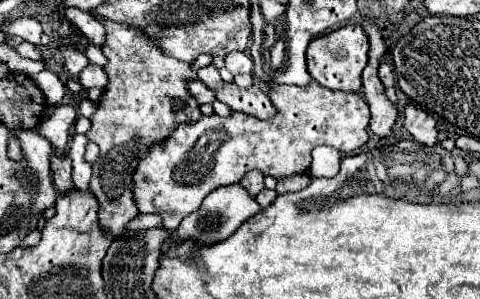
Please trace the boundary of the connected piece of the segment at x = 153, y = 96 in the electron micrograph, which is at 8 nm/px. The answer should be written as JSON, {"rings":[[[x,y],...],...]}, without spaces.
{"rings":[[[102,16],[96,18],[106,24],[108,32],[102,50],[108,56],[104,70],[110,76],[110,84],[98,102],[98,110],[90,118],[92,130],[86,134],[100,148],[100,156],[92,166],[90,192],[100,202],[100,226],[114,238],[120,238],[126,234],[126,224],[132,222],[138,212],[132,198],[132,172],[136,170],[140,156],[144,156],[144,148],[168,138],[168,134],[176,130],[176,124],[200,118],[196,100],[190,96],[188,88],[184,88],[184,80],[196,80],[198,76],[190,64],[164,56],[160,48],[156,48],[142,32],[136,32],[136,28],[128,28]]]}

